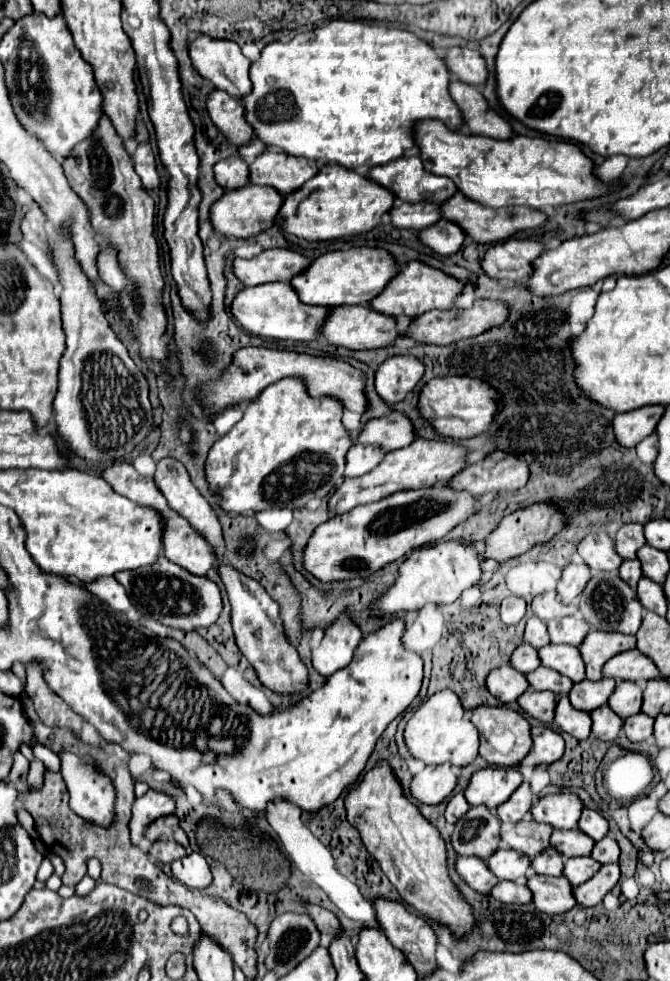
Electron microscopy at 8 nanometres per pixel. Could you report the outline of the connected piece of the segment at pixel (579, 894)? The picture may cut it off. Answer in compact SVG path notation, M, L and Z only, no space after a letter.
M606 864L602 866L590 882L574 888L574 898L578 906L596 906L602 902L602 898L616 886L620 878L620 866L618 864Z

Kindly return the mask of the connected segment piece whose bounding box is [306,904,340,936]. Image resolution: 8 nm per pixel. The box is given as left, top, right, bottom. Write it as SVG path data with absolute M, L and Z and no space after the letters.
M308 904L306 910L308 910L308 916L314 920L316 928L318 928L322 934L336 936L336 934L340 932L338 918L336 918L330 910L326 910L326 908L322 908L322 906L314 906L314 904Z

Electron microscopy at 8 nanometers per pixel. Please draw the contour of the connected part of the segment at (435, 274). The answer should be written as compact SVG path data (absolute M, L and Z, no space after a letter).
M408 262L404 266L404 270L400 270L390 280L390 284L386 284L384 292L380 296L376 296L374 300L370 300L368 306L386 316L396 318L396 314L404 314L408 318L414 318L428 310L450 310L452 302L460 294L460 290L462 290L462 284L456 278L452 278L440 270L434 270L422 262Z

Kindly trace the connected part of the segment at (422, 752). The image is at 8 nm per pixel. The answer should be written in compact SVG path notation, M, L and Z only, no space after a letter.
M440 690L436 694L432 694L414 714L412 718L408 720L406 724L406 730L404 730L404 742L410 750L410 754L426 764L444 764L444 762L450 762L452 766L466 766L470 764L476 756L478 756L478 732L474 728L474 724L466 718L464 714L464 708L458 700L458 696L452 692L452 690Z

